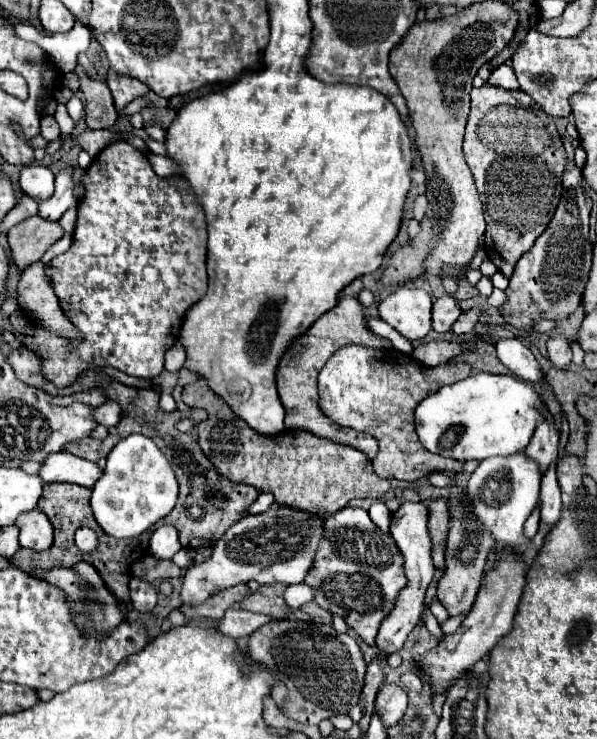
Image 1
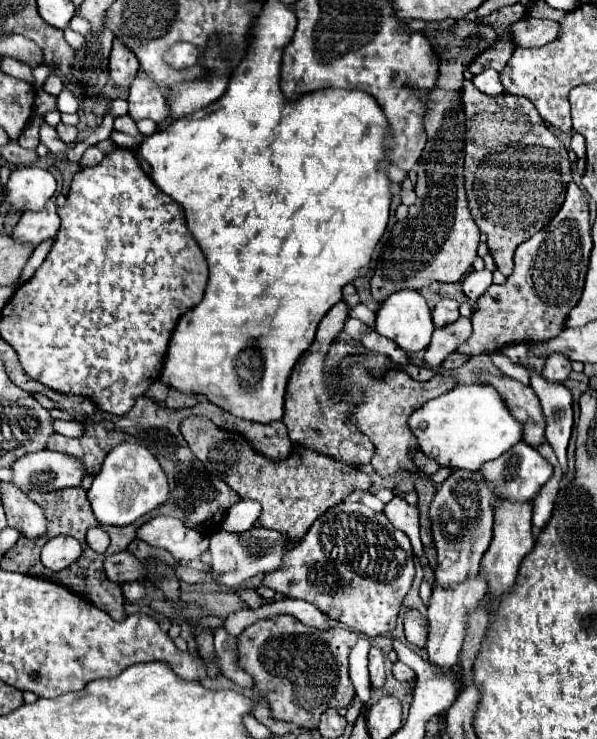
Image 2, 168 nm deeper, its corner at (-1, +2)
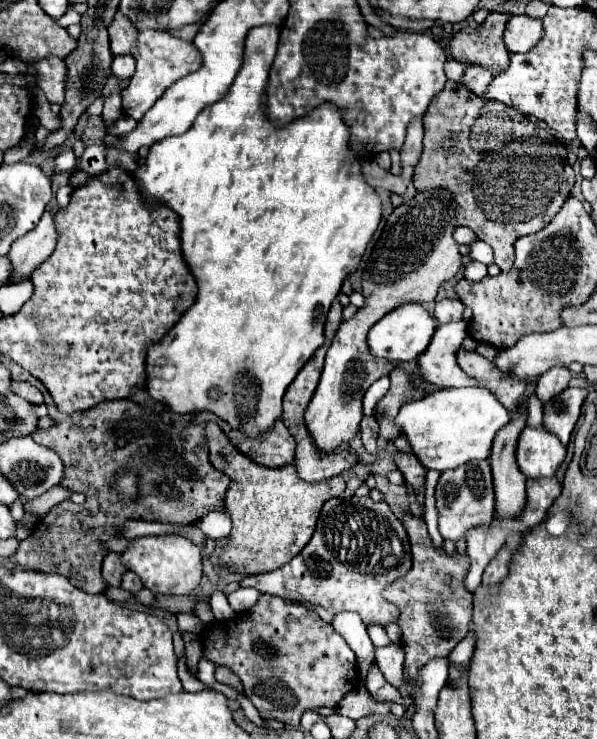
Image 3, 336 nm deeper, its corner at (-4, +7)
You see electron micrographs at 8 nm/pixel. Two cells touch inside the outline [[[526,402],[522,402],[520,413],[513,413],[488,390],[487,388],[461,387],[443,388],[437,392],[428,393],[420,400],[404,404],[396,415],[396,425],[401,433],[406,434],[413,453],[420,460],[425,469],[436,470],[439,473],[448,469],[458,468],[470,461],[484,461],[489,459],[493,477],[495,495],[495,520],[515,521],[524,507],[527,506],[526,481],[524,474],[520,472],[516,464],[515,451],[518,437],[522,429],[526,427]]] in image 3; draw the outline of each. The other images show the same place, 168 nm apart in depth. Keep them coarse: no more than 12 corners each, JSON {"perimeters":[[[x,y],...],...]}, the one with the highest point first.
{"perimeters":[[[475,385],[428,393],[395,421],[421,465],[489,459],[511,413]],[[526,402],[494,437],[489,457],[495,520],[515,521],[527,506],[516,464]]]}

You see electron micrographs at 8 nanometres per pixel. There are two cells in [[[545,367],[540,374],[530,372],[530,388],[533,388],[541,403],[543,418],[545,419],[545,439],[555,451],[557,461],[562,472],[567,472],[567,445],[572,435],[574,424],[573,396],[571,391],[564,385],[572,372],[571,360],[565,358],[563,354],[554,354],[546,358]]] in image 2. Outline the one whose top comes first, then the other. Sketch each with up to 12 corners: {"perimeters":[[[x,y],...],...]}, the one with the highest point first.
{"perimeters":[[[563,354],[547,357],[540,374],[546,382],[564,384],[572,372]],[[530,372],[541,403],[545,439],[567,472],[567,445],[574,424],[566,385]]]}

